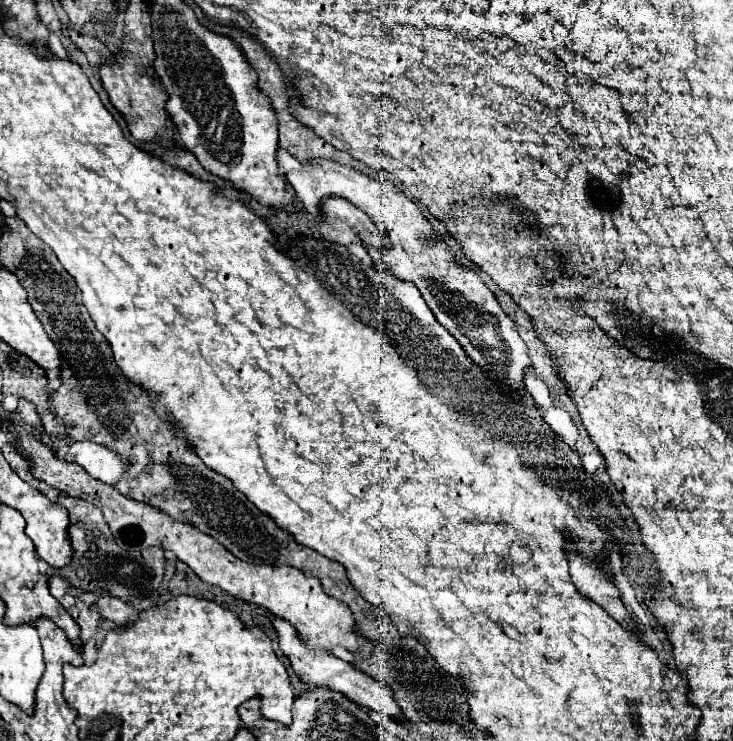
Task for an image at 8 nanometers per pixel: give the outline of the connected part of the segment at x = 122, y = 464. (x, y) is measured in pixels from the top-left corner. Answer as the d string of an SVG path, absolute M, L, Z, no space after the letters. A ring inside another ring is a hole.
M94 441L72 443L64 459L82 465L94 479L100 479L104 483L116 483L130 465L124 461L122 453Z

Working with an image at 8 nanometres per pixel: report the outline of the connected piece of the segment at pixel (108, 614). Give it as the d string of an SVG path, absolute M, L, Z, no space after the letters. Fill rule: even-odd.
M104 595L102 599L98 599L98 607L100 615L104 619L116 621L118 625L124 623L124 619L132 619L132 605L128 601L122 601L114 595Z

